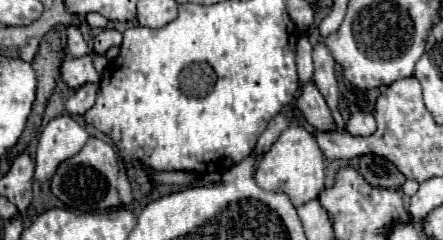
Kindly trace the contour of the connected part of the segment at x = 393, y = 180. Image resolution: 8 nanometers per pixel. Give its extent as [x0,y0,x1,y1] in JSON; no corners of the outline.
[359,154,405,188]

